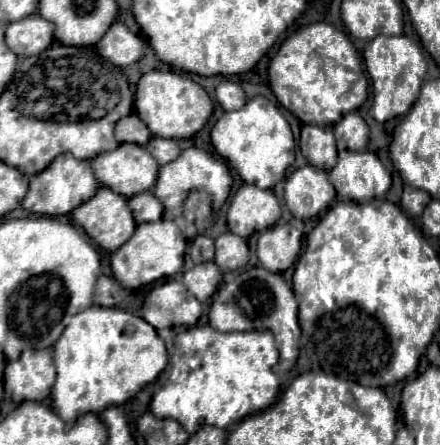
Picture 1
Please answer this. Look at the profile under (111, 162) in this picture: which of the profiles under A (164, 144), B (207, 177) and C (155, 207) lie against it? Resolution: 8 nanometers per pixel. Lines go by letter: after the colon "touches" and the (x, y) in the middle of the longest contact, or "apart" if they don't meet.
A: touches (152, 155)
B: touches (156, 178)
C: touches (140, 192)

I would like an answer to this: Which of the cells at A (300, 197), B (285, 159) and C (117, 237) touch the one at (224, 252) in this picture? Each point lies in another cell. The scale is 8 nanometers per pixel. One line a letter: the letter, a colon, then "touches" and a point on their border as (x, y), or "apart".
A: apart
B: apart
C: apart

